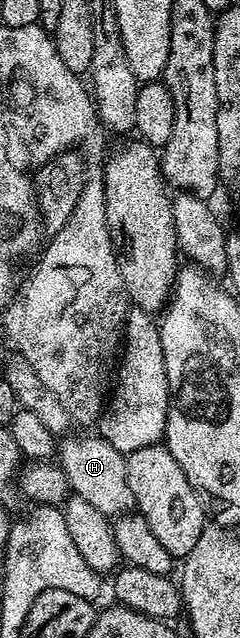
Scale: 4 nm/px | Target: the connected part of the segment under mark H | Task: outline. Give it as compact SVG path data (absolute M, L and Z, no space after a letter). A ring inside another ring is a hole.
M68 433L58 443L58 466L64 471L71 487L71 494L82 497L82 501L90 501L94 509L98 509L103 515L109 517L119 516L121 513L128 513L135 508L134 493L130 491L128 480L128 460L125 452L114 449L105 439L93 437L87 439L84 435L72 435Z

